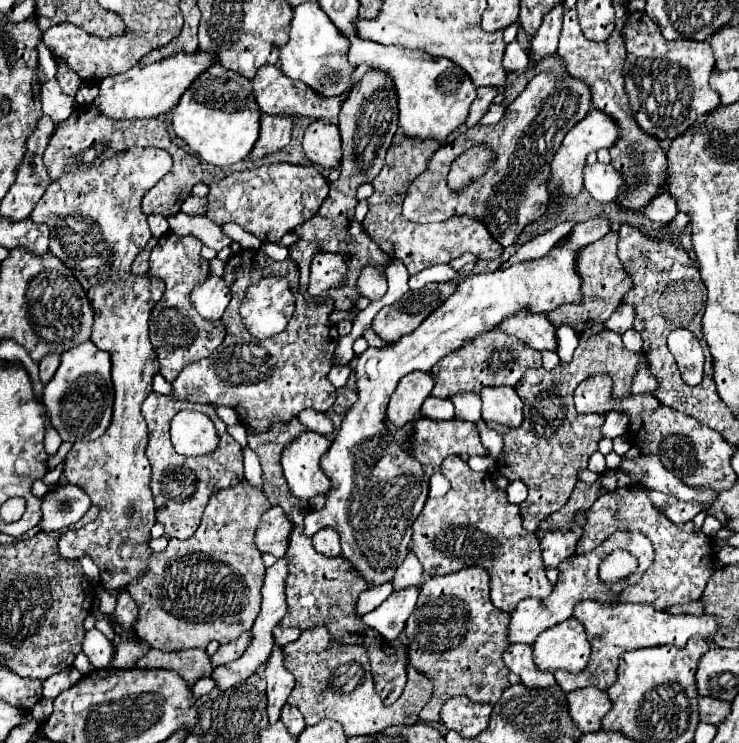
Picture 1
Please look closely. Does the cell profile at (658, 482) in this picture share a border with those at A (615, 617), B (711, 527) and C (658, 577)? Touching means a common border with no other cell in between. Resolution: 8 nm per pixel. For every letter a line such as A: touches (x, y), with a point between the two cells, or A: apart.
A: apart
B: touches (702, 524)
C: touches (693, 530)

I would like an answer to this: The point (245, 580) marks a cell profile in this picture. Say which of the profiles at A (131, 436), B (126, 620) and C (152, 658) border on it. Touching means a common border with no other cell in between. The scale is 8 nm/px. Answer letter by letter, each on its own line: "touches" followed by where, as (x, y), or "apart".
A: touches (140, 571)
B: touches (136, 606)
C: touches (177, 650)

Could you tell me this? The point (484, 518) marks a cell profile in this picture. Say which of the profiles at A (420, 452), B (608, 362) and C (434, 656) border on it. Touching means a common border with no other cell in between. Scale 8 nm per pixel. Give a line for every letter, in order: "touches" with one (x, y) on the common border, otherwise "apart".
A: touches (446, 457)
B: touches (521, 523)
C: touches (489, 582)

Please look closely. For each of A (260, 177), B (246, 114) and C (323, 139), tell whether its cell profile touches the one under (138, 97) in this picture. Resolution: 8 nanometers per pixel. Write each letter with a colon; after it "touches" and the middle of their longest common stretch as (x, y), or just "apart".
A: apart
B: touches (190, 85)
C: apart

